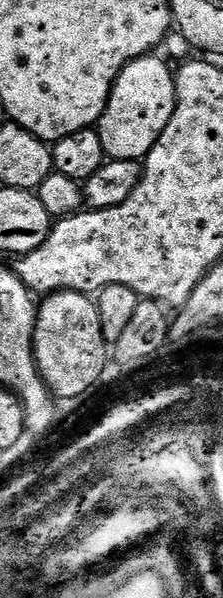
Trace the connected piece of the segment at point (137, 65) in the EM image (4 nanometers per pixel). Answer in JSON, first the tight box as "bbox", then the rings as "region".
{"bbox":[97,56,175,162],"region":[[[159,56],[138,58],[130,62],[111,89],[111,99],[97,123],[103,153],[108,159],[120,158],[130,162],[146,159],[173,116],[175,75],[172,67],[167,67],[161,59],[155,57]]]}

